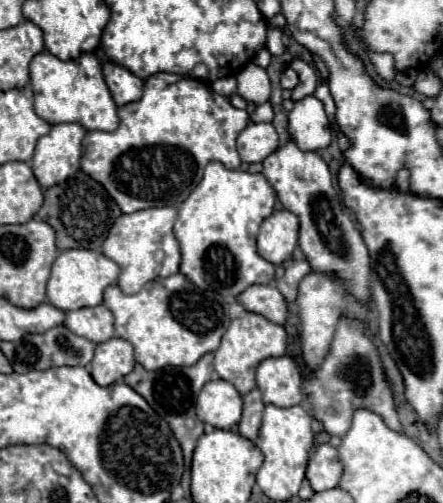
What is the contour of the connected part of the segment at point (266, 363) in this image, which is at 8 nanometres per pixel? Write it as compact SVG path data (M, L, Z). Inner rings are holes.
M276 357L264 359L256 369L256 385L262 391L264 403L274 403L278 407L292 407L304 401L300 393L302 375L294 359Z

